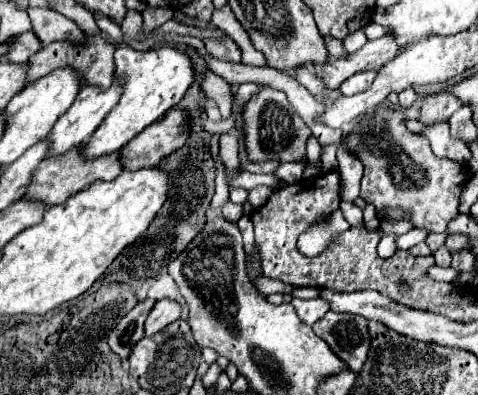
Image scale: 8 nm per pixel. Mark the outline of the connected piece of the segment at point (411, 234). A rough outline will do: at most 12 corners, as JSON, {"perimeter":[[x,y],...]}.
{"perimeter":[[412,229],[396,239],[398,249],[410,249],[426,239],[426,231]]}

